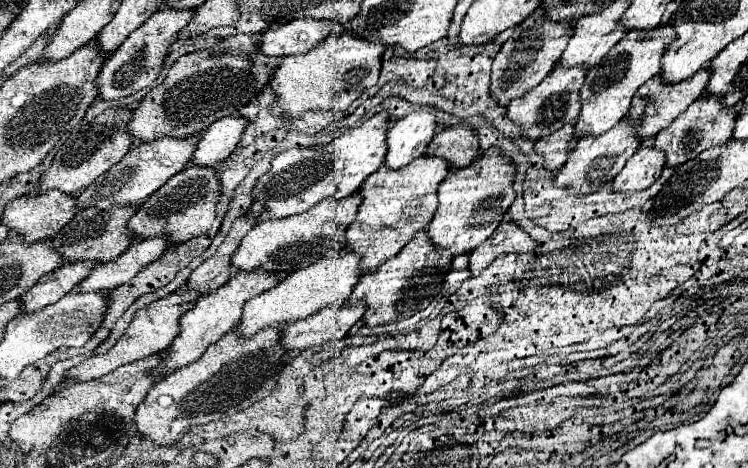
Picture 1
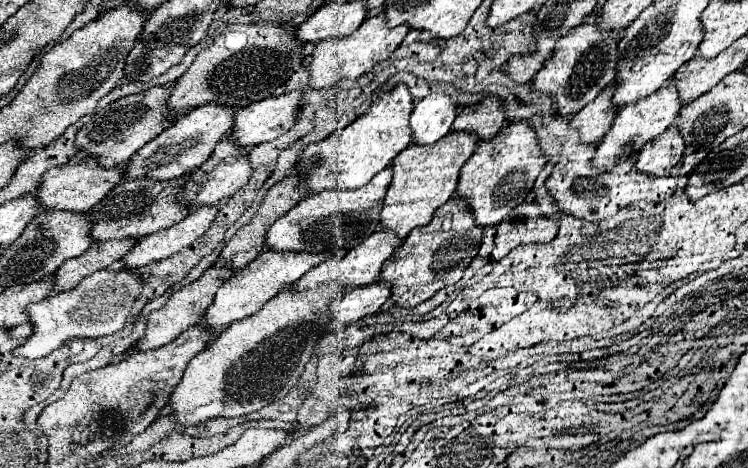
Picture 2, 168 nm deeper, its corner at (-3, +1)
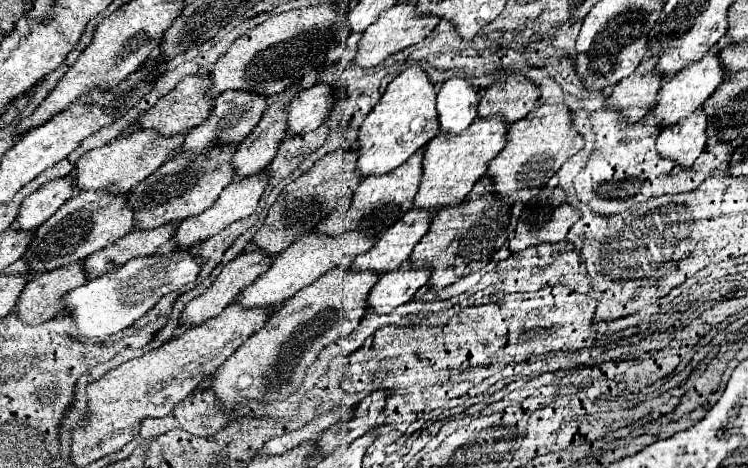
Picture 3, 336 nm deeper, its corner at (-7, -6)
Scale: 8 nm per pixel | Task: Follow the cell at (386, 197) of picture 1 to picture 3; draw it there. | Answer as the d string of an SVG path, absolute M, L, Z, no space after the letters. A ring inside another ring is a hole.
M493 115L489 119L477 117L463 133L459 135L439 133L433 141L429 141L423 147L425 151L423 179L419 193L415 195L415 207L423 207L437 213L443 207L455 207L457 203L461 203L461 199L465 199L473 185L485 175L489 159L497 157L505 147L509 127L511 125L501 115Z

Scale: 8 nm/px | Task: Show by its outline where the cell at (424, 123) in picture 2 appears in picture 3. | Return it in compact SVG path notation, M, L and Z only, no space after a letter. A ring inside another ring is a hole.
M451 77L437 95L437 111L443 133L461 133L477 117L479 89L463 77Z

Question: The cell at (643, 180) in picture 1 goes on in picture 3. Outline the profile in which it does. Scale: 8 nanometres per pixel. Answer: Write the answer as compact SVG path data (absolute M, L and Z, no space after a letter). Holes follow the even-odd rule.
M697 109L693 115L681 119L675 125L669 125L657 137L657 151L667 159L691 167L693 161L701 155L707 143L707 115L703 109Z

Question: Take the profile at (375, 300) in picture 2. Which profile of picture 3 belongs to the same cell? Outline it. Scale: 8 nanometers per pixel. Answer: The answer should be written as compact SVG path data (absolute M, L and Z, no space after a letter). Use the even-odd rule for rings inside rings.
M403 263L399 269L383 273L379 283L369 293L369 311L375 313L391 313L395 307L407 303L417 289L421 289L431 277L431 269L413 267L411 263Z

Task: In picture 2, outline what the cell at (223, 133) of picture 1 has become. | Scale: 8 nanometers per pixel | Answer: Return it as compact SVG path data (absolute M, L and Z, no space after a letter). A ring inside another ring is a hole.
M289 92L275 98L253 102L235 112L229 136L237 148L253 148L287 132L297 118L301 92Z

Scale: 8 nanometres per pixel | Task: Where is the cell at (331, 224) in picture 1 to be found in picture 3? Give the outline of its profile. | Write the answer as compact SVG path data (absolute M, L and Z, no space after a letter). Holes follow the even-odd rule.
M417 151L411 155L397 171L389 171L389 175L377 175L377 177L365 177L359 185L359 189L353 195L353 205L349 211L333 211L323 223L317 225L317 231L327 233L327 235L339 235L347 231L363 231L363 233L373 233L373 235L383 235L387 227L395 225L411 207L413 207L413 197L419 189L421 175L423 175L423 151Z

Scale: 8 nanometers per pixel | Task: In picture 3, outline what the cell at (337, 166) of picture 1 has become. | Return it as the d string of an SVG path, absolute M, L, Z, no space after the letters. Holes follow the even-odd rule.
M413 65L403 73L399 73L389 83L383 97L361 125L361 135L357 139L359 149L357 171L363 177L385 175L403 165L415 151L425 147L439 133L435 99L437 99L437 87L429 81L423 67Z

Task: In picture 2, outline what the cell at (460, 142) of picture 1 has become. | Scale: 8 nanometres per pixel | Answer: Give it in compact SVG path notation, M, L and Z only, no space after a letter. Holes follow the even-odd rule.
M487 96L481 104L465 108L453 122L451 132L477 134L479 142L489 142L505 124L505 114L499 106L499 100Z

